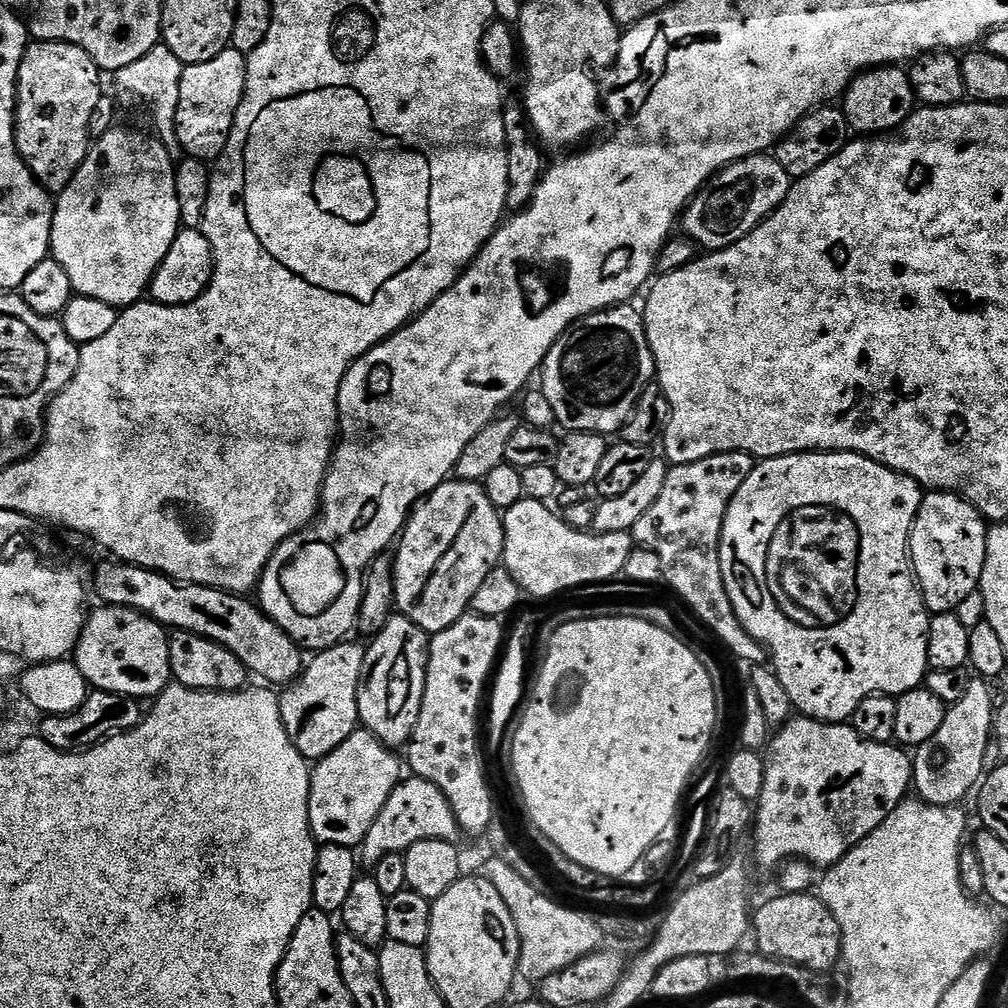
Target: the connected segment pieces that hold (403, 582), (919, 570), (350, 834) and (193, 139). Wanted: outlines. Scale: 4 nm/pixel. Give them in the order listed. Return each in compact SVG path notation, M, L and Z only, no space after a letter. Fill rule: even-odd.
M455 478L445 480L416 505L399 537L398 547L394 552L395 607L398 609L399 615L410 618L410 622L414 622L423 632L429 634L446 630L446 626L454 626L454 622L458 622L458 618L462 618L471 609L472 599L478 586L482 586L482 582L486 582L490 570L498 567L503 554L504 521L502 512L490 502L483 483ZM462 518L472 518L472 520L462 520ZM460 522L470 522L470 532L466 532L466 534L478 532L478 560L472 558L472 562L468 566L464 566L464 596L462 596L460 604L448 604L448 608L444 606L440 610L422 610L424 604L414 604L414 602L416 602L418 594L422 592L424 582L430 572L416 572L416 570L428 570L428 568L420 568L420 566L428 566L428 564L418 564L418 562L424 562L418 558L436 558L436 556L426 556L426 554L436 552L436 546L426 546L426 534L430 530L456 530L456 524L460 524Z
M932 490L925 495L912 527L910 555L912 571L916 574L916 582L920 585L920 592L924 595L924 604L929 613L955 612L959 604L967 602L979 589L982 566L986 562L988 530L989 525L978 509L955 492Z
M358 730L354 734L350 734L350 738L346 738L346 742L342 742L342 746L338 746L338 750L334 750L328 756L324 756L311 769L312 785L310 786L310 798L308 799L308 817L310 818L310 826L312 827L312 837L315 838L317 845L333 844L334 846L346 846L355 849L357 846L363 845L366 834L370 830L370 826L374 826L374 818L378 818L378 814L382 814L382 806L386 806L386 798L390 798L390 794L400 783L402 773L400 773L400 764L402 768L402 760L400 760L393 749L388 748L382 741L370 731Z
M236 46L222 49L210 62L198 62L185 67L181 76L176 130L178 142L191 159L215 162L226 150L226 142L238 114L238 106L244 101L244 87L248 61L245 53Z

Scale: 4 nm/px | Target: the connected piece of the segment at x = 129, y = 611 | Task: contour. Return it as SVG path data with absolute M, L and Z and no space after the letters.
M100 606L97 612L87 613L84 633L80 635L74 653L74 663L93 689L137 699L157 697L173 683L169 635L169 629L163 624L134 608Z

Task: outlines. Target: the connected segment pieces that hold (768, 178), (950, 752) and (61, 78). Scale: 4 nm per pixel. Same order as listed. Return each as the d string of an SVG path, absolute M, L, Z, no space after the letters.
M775 155L748 156L717 172L696 194L682 216L683 235L708 252L721 252L746 238L786 202L794 181Z
M973 678L966 690L966 695L962 697L962 702L948 708L946 718L942 722L942 730L938 730L938 734L934 734L930 742L915 749L912 762L914 788L915 791L920 791L917 792L919 799L925 804L936 804L939 808L951 808L964 802L960 800L966 799L971 792L973 795L974 789L981 783L986 772L984 759L988 756L988 739L993 739L994 736L994 717L997 705L994 702L992 704L992 698L994 699L993 689L983 679Z
M41 40L24 51L16 94L16 148L49 193L63 192L88 156L90 118L102 95L100 79L100 68L84 48Z

